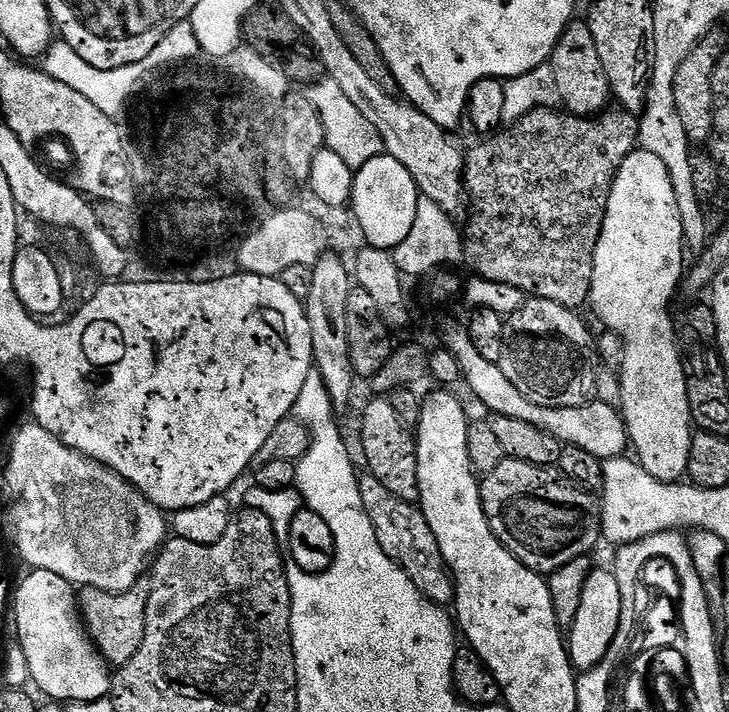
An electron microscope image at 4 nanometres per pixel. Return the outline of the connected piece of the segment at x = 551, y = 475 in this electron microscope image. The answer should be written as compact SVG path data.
M505 458L492 472L480 480L480 501L490 530L522 563L535 572L550 574L558 566L566 566L574 558L591 553L592 547L602 540L600 500L579 488L570 477L556 466L536 466L530 462Z

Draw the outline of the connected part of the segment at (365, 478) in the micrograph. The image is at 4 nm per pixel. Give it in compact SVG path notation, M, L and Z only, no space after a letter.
M369 474L360 476L362 490L362 506L366 514L370 514L370 522L374 526L374 534L378 538L378 546L386 550L392 560L404 568L415 586L433 604L448 606L456 596L455 584L446 569L438 538L434 538L434 530L430 530L430 522L426 522L424 511L419 503L403 501L397 495L386 490L378 478Z

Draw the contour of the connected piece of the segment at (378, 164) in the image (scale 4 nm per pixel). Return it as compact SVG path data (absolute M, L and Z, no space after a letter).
M380 153L355 171L350 208L364 229L366 243L376 249L393 251L408 237L416 218L419 188L402 162Z

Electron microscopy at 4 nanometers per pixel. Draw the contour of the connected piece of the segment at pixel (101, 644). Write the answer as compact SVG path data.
M85 587L79 589L78 607L84 626L92 638L92 643L109 665L125 664L130 662L130 658L134 658L134 654L138 654L138 646L142 646L144 637L147 605L147 591L139 587L131 588L128 592L107 592Z

